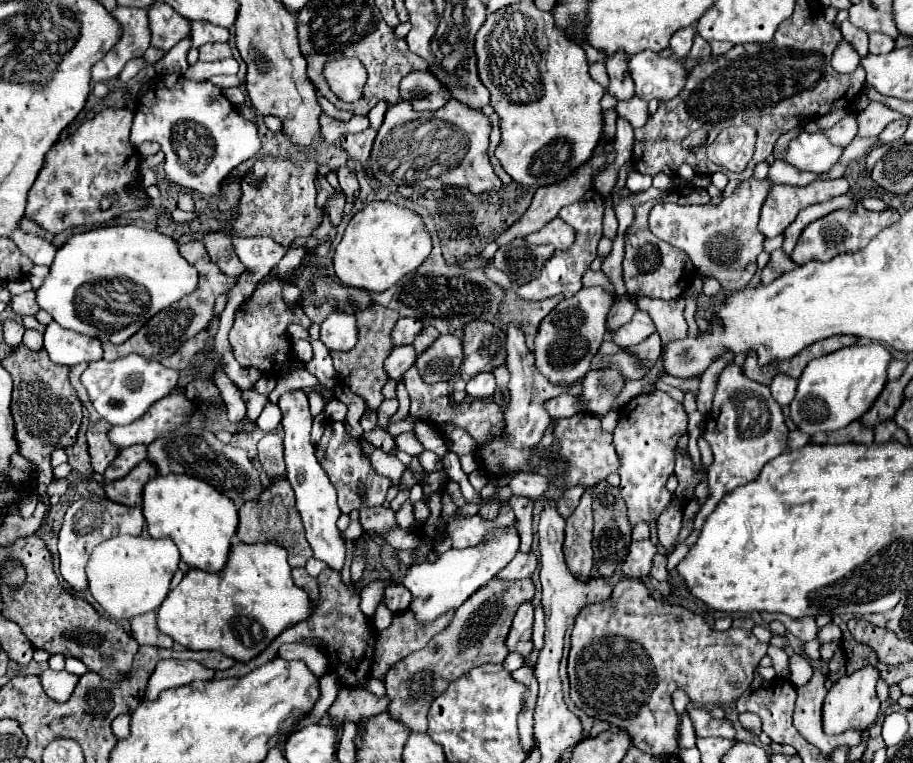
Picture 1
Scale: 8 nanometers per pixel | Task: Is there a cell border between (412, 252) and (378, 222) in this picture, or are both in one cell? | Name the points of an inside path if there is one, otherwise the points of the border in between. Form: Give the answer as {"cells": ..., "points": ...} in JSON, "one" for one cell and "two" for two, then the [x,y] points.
{"cells":"one","points":[[390,245]]}

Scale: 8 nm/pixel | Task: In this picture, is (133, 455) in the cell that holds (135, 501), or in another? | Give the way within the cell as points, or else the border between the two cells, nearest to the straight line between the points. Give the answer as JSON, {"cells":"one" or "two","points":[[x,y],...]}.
{"cells":"two","points":[[103,483],[107,484],[111,481],[119,480],[121,477],[126,477],[127,473],[131,472],[131,469],[134,469],[141,461],[146,460]]}

